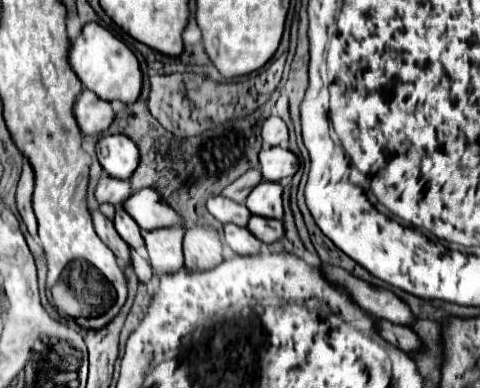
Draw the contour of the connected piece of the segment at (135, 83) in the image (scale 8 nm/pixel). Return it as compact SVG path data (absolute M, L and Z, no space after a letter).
M96 22L84 24L80 34L70 40L68 62L74 74L80 78L82 86L98 94L102 100L108 100L108 102L120 100L124 104L132 104L140 94L142 72L136 56L124 42L120 42L114 34L110 34L106 28L102 28Z

